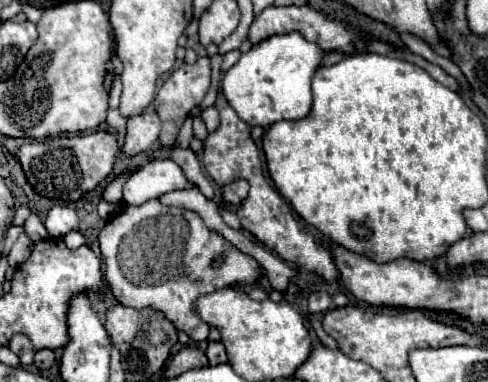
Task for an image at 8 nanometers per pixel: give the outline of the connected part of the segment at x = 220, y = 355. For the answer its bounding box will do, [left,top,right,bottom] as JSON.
[207,341,227,365]

